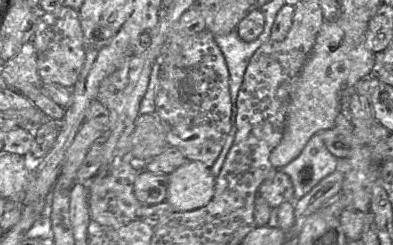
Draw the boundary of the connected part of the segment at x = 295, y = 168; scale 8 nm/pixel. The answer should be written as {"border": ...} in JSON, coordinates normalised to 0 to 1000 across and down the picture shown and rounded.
{"border":[[[804,543],[761,637],[712,694],[740,727],[748,816],[758,820],[858,686],[860,649],[835,616],[814,543]]]}

